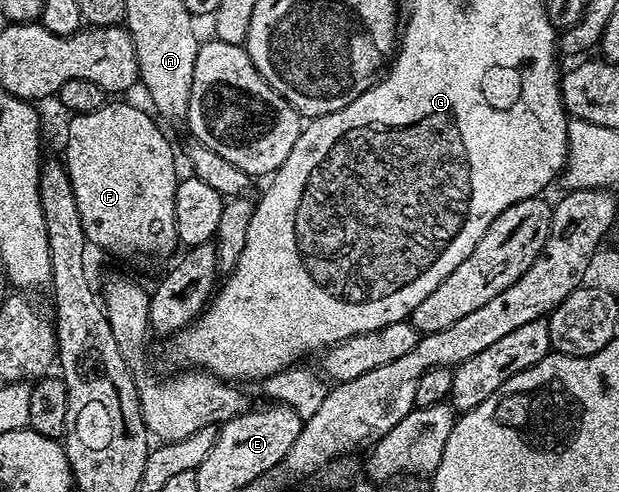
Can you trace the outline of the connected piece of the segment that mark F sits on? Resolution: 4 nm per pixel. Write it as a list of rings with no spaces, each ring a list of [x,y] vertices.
[[[106,102],[98,110],[90,110],[90,114],[75,114],[68,124],[68,141],[64,144],[62,159],[68,169],[68,177],[74,186],[74,202],[78,202],[78,214],[82,218],[84,239],[89,245],[97,244],[108,252],[117,252],[120,256],[164,256],[172,247],[177,247],[176,223],[174,222],[174,194],[178,183],[176,176],[176,156],[172,153],[172,144],[164,137],[157,121],[147,116],[140,108],[132,104],[112,104]]]

